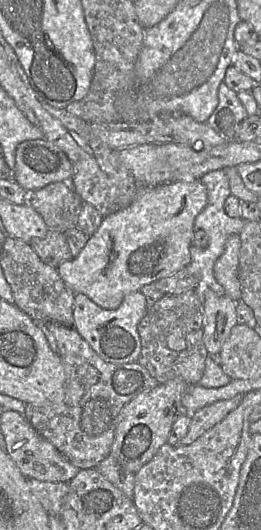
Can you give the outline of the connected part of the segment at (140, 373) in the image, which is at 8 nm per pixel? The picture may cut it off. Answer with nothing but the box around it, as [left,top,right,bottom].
[24,323,160,470]

